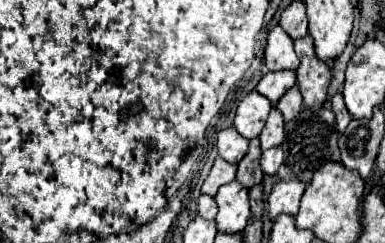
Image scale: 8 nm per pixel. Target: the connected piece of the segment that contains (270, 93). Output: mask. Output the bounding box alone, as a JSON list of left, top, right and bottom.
[257,72,295,104]

